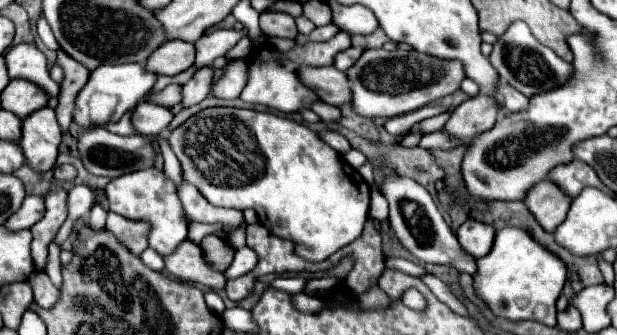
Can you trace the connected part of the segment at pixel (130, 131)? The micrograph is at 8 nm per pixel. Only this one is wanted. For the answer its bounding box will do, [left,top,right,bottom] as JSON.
[107,112,139,136]

